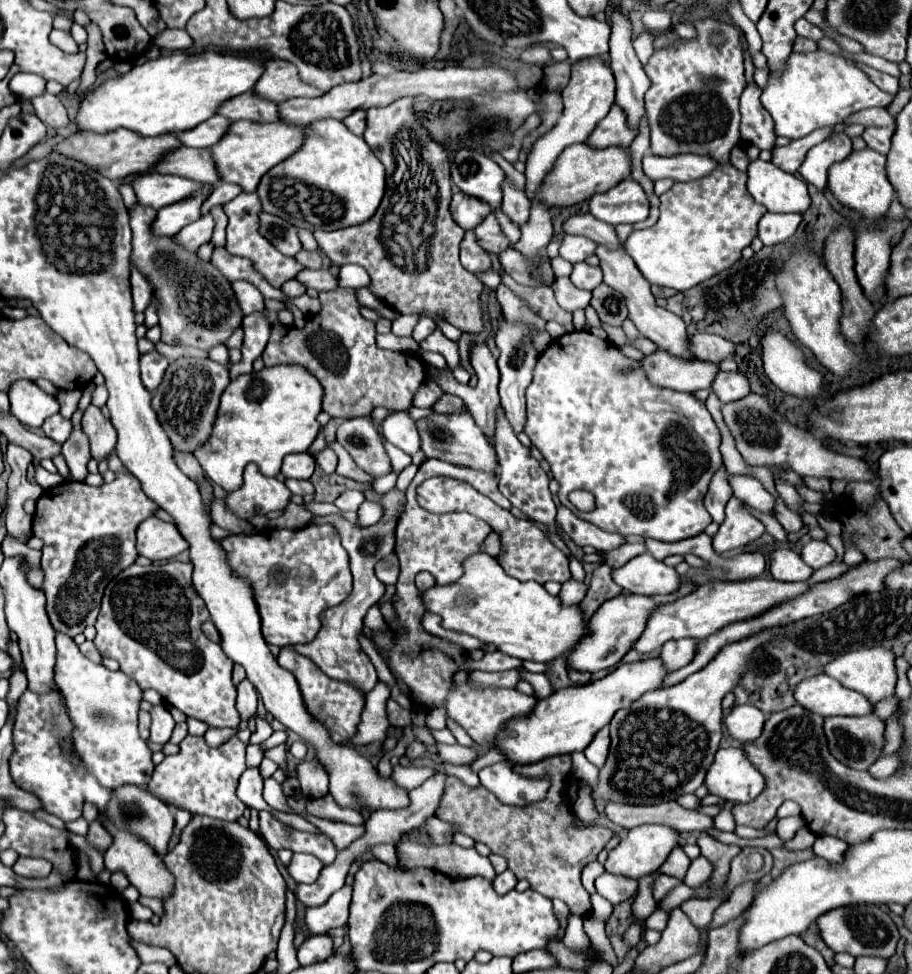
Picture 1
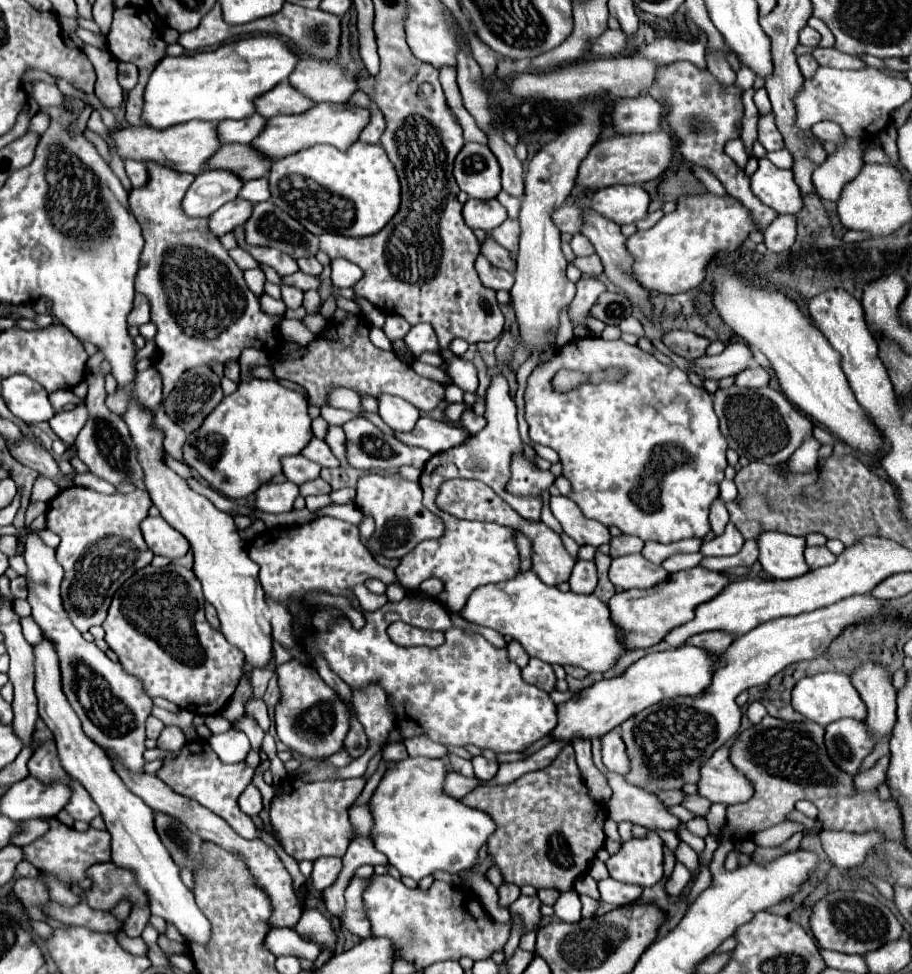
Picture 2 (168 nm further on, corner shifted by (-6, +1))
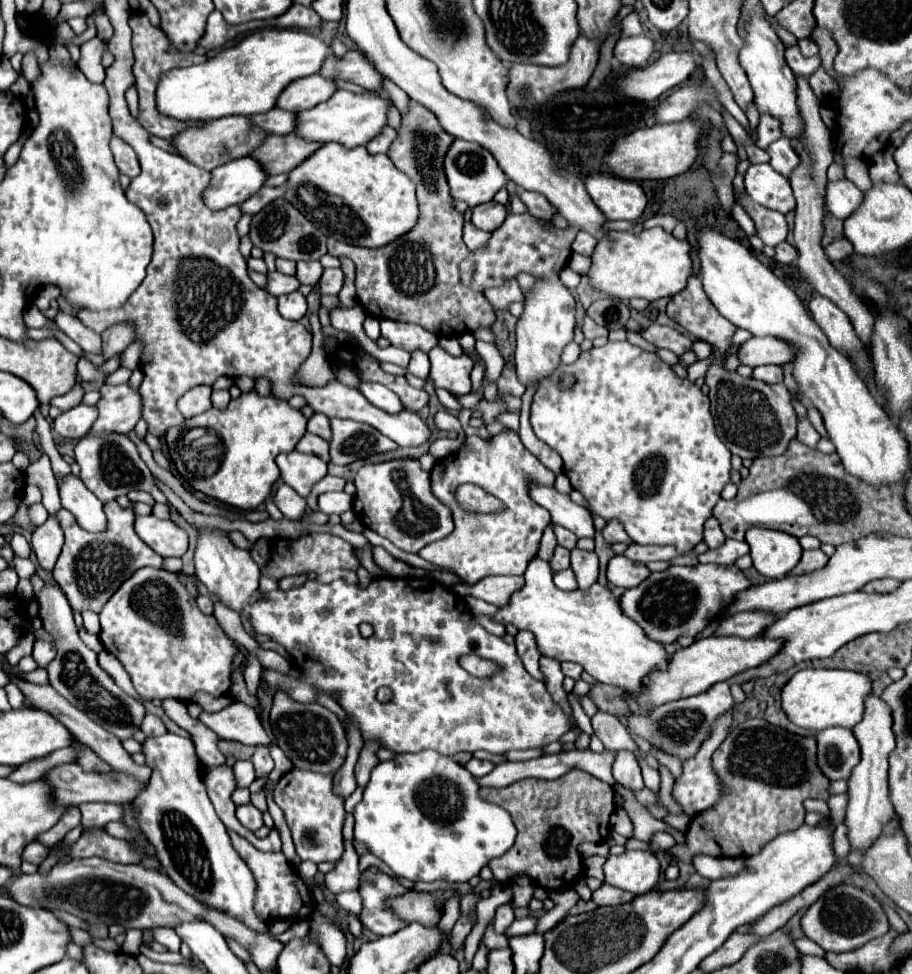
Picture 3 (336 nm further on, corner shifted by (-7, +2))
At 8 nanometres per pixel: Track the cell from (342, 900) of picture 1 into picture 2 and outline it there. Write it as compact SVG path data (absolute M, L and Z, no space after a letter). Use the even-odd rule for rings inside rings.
M354 877L346 887L346 911L342 915L342 925L358 937L370 937L370 919L364 913L362 893L370 885L370 877Z

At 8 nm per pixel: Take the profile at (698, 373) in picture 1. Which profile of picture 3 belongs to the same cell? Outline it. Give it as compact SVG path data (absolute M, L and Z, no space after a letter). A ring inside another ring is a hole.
M749 338L737 350L739 362L745 366L763 366L763 364L785 364L791 362L791 346L779 342L779 338Z

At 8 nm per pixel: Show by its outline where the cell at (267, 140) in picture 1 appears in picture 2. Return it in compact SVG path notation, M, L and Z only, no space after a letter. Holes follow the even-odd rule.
M316 103L310 111L302 115L278 115L270 119L266 129L260 133L260 137L252 141L252 147L262 151L270 159L282 159L286 155L298 153L318 143L328 143L340 151L348 151L348 147L352 147L352 143L358 141L368 121L370 121L370 109L362 109L362 107L348 105L348 103L342 103L342 105Z

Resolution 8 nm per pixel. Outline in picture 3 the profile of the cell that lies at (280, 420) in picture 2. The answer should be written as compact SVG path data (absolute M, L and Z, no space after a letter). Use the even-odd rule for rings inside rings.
M257 390L245 392L231 400L227 410L207 410L195 418L167 430L169 456L177 472L191 488L211 496L231 508L255 510L265 502L271 486L279 478L275 464L277 454L295 450L297 442L307 432L307 418L289 406L285 398L273 394L259 396ZM201 430L199 438L187 438L189 432Z

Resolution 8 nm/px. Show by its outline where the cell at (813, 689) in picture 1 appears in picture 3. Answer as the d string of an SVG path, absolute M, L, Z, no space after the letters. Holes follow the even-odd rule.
M807 668L799 670L783 688L781 702L787 718L809 730L823 730L829 726L853 728L863 718L863 700L871 692L871 680L865 674L851 670Z

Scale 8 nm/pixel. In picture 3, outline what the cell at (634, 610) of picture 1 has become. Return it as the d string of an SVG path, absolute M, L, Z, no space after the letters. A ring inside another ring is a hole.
M671 566L663 572L653 572L637 588L625 590L619 602L623 614L635 620L651 640L671 644L679 636L697 636L745 588L749 588L749 580L737 566Z

